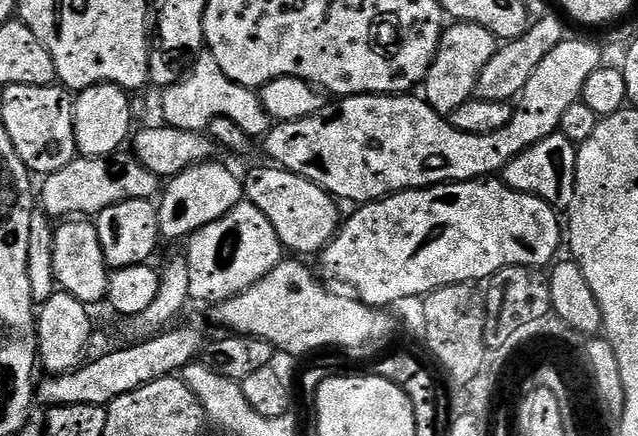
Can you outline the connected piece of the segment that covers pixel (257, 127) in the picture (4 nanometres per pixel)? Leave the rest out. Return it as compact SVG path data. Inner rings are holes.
M210 55L200 56L183 80L175 85L166 86L162 93L162 120L181 131L201 133L210 130L213 119L228 117L233 119L233 123L243 126L248 137L262 139L267 136L273 124L258 92L246 89L244 85L233 83L229 79L229 75L225 75L225 71L221 71L221 67L217 67L217 63Z

